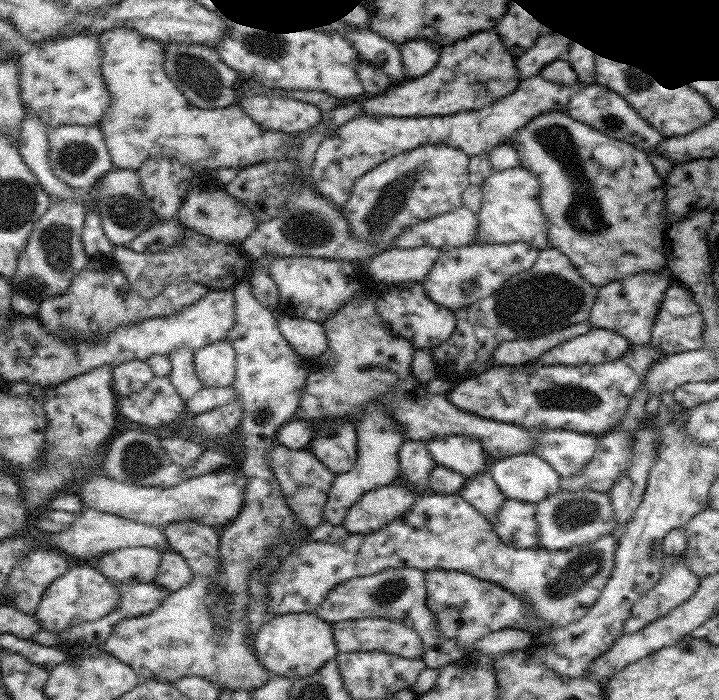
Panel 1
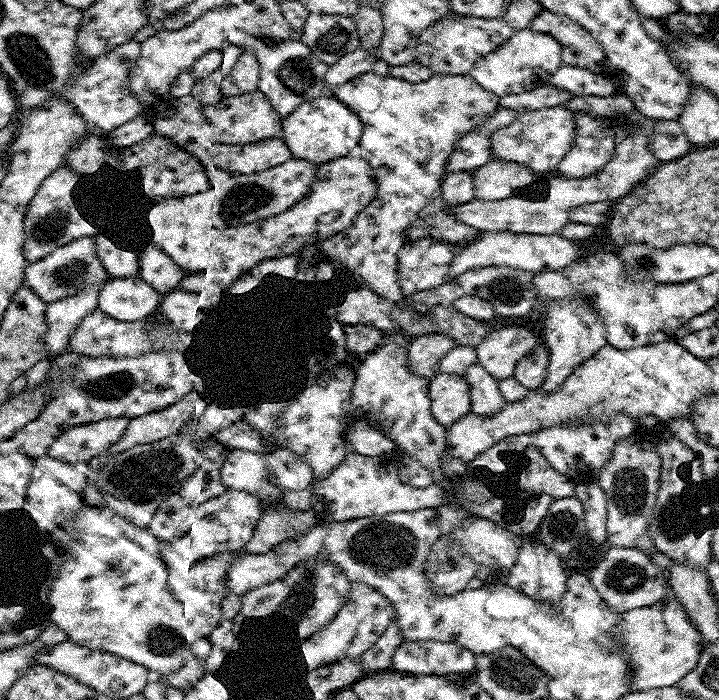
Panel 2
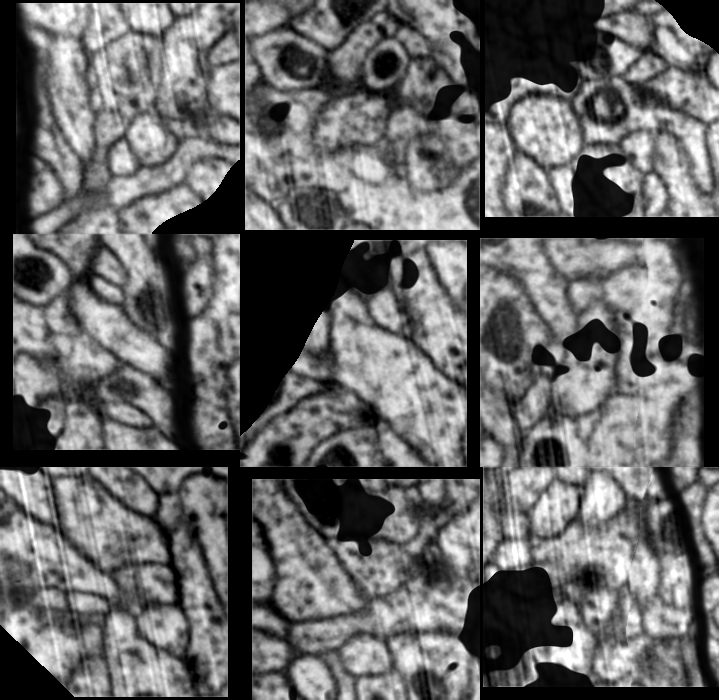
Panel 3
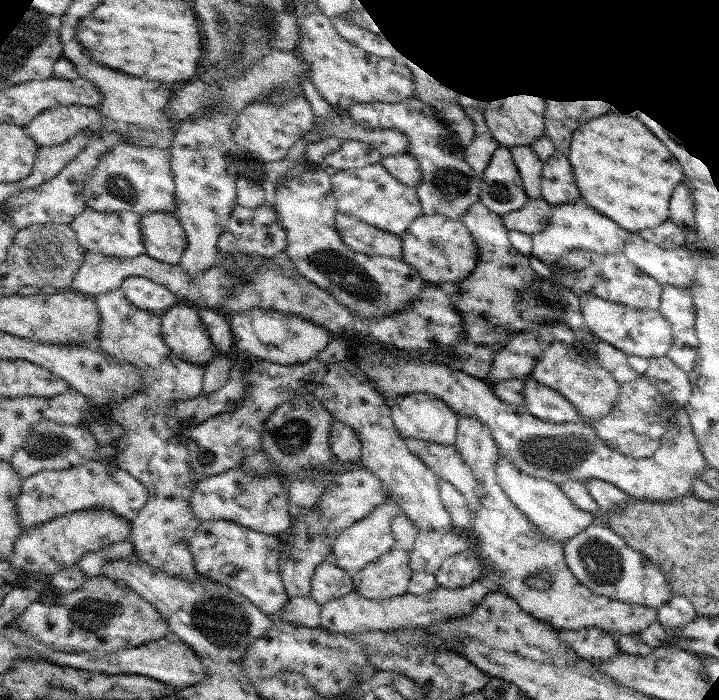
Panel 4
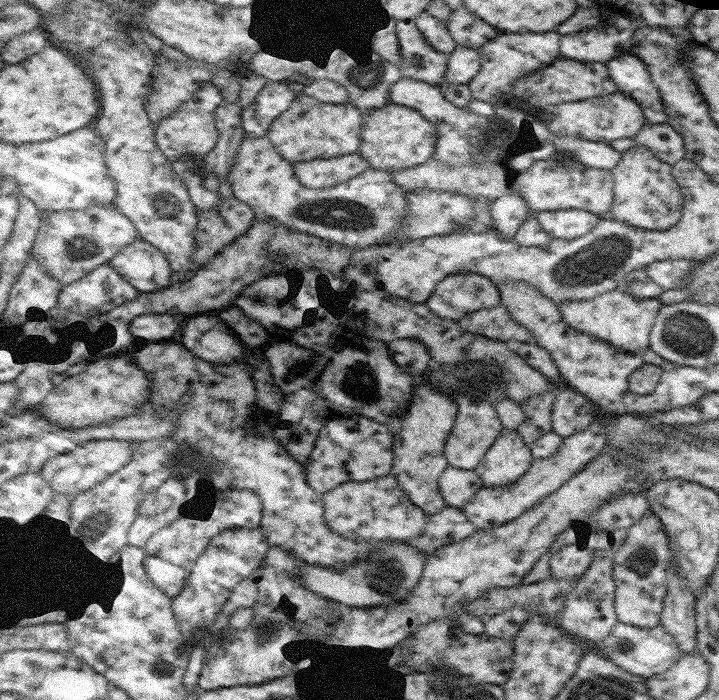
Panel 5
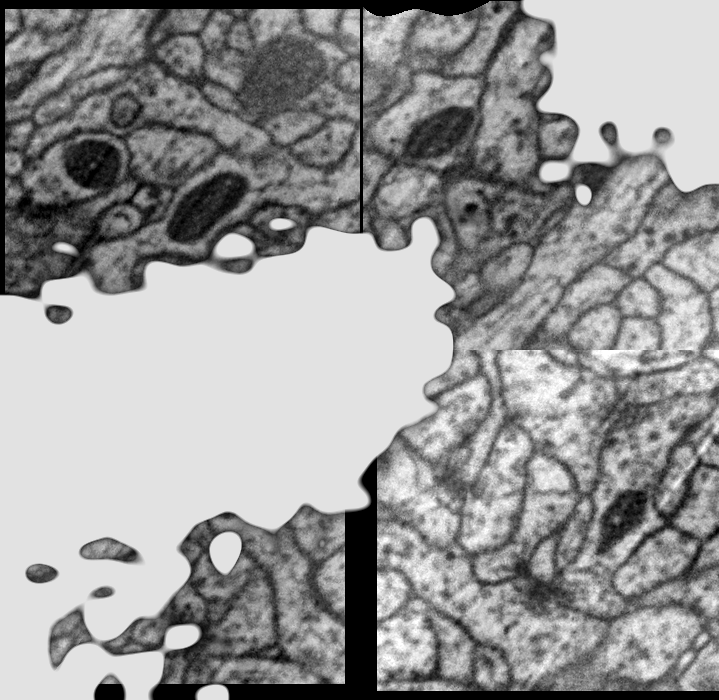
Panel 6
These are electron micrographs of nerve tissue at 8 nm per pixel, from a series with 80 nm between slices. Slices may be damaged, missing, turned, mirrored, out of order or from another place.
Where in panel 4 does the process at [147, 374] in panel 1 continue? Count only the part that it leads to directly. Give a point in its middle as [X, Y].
[462, 569]

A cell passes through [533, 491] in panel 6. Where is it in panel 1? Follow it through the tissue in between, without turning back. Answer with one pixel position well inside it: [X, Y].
[463, 275]

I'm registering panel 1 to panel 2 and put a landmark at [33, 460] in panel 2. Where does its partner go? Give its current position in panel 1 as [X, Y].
[645, 336]

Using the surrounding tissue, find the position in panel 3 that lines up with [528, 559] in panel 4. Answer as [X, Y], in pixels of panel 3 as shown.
[43, 346]

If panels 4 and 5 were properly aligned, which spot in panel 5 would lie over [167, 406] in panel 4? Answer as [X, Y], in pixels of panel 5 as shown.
[233, 413]

